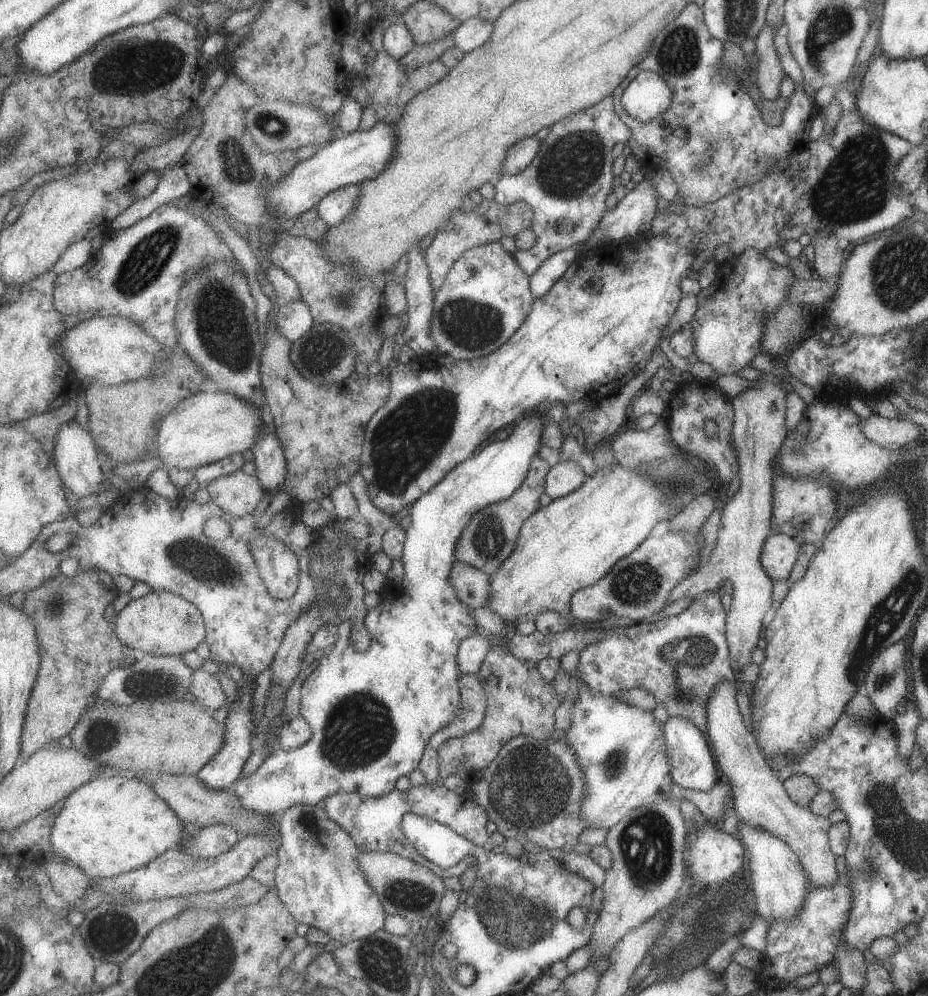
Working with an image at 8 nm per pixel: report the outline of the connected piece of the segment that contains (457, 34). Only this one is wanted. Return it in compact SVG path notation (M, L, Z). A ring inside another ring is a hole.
M481 17L470 18L454 30L455 47L460 48L464 53L473 52L479 46L483 46L487 40L491 40L493 32L495 32L494 22L487 22Z

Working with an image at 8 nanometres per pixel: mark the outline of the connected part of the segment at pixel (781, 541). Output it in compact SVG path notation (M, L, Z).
M771 532L763 542L758 556L761 568L771 580L786 580L797 560L799 547L790 536Z

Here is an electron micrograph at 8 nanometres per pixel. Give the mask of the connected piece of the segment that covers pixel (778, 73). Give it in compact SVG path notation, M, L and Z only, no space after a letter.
M767 22L759 30L755 40L755 56L757 56L757 66L755 66L755 84L761 93L762 99L773 102L780 97L779 85L783 78L783 71L779 65L779 58L773 47L773 36L776 29L771 28Z

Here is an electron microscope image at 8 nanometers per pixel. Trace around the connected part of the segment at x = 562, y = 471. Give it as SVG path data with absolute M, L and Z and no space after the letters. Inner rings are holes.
M577 462L557 463L547 476L546 494L554 501L566 497L579 490L579 486L587 482L588 476L582 474Z

